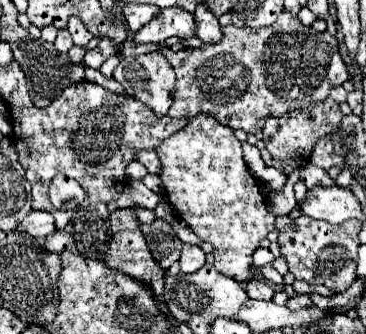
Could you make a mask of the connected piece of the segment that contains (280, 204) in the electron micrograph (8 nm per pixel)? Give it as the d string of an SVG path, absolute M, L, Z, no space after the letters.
M296 169L295 173L287 176L287 181L283 185L283 189L281 191L275 191L275 197L267 201L269 211L273 211L275 215L289 215L297 207L293 188L295 183L299 181L299 177L299 169Z

